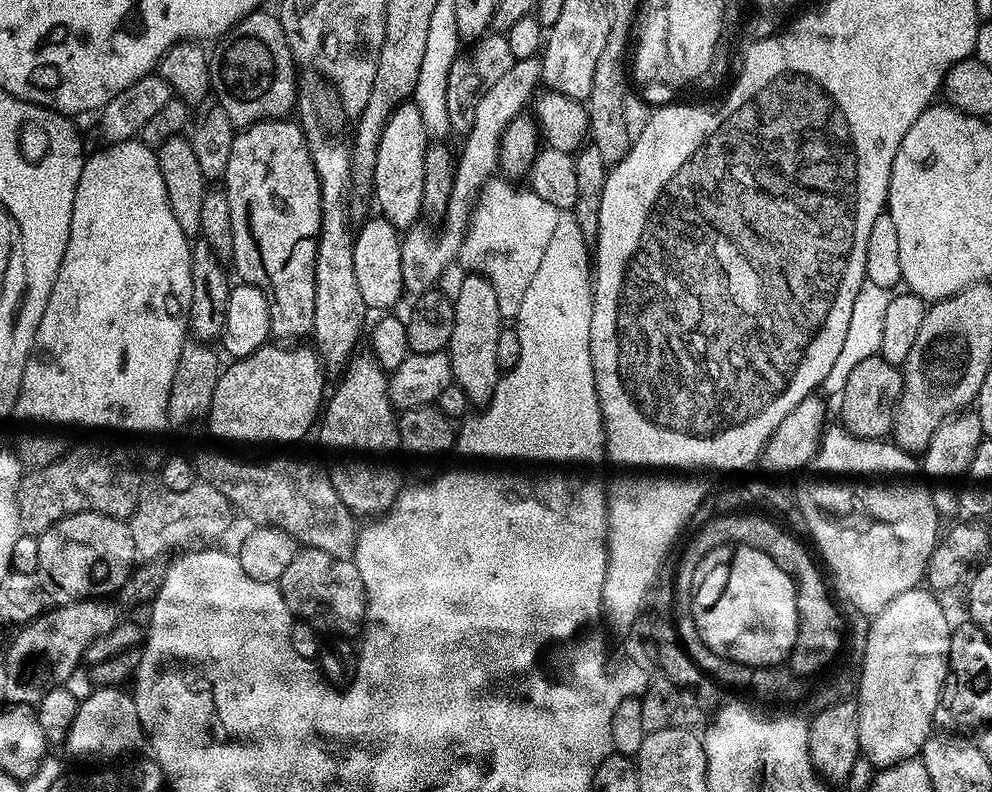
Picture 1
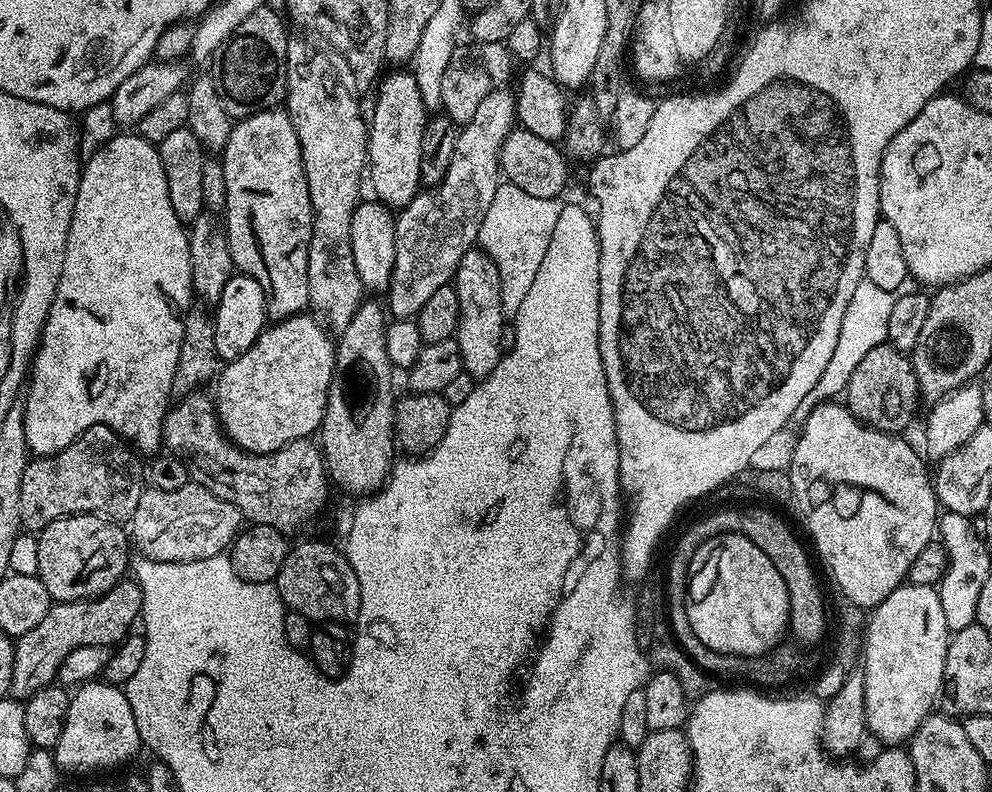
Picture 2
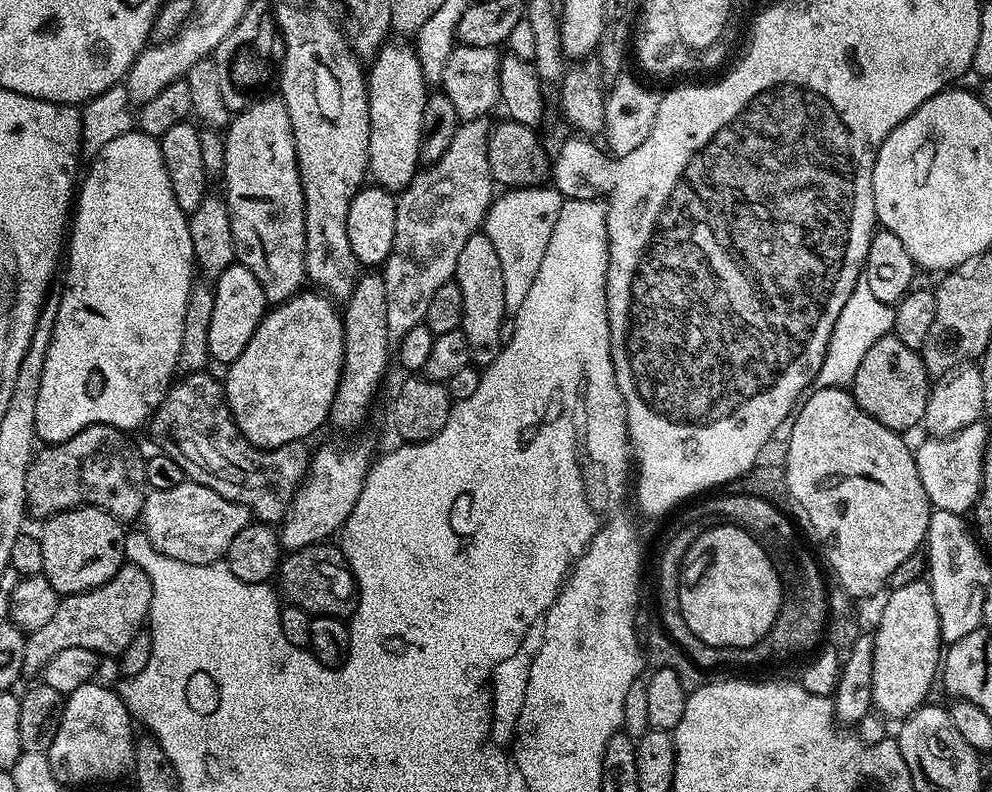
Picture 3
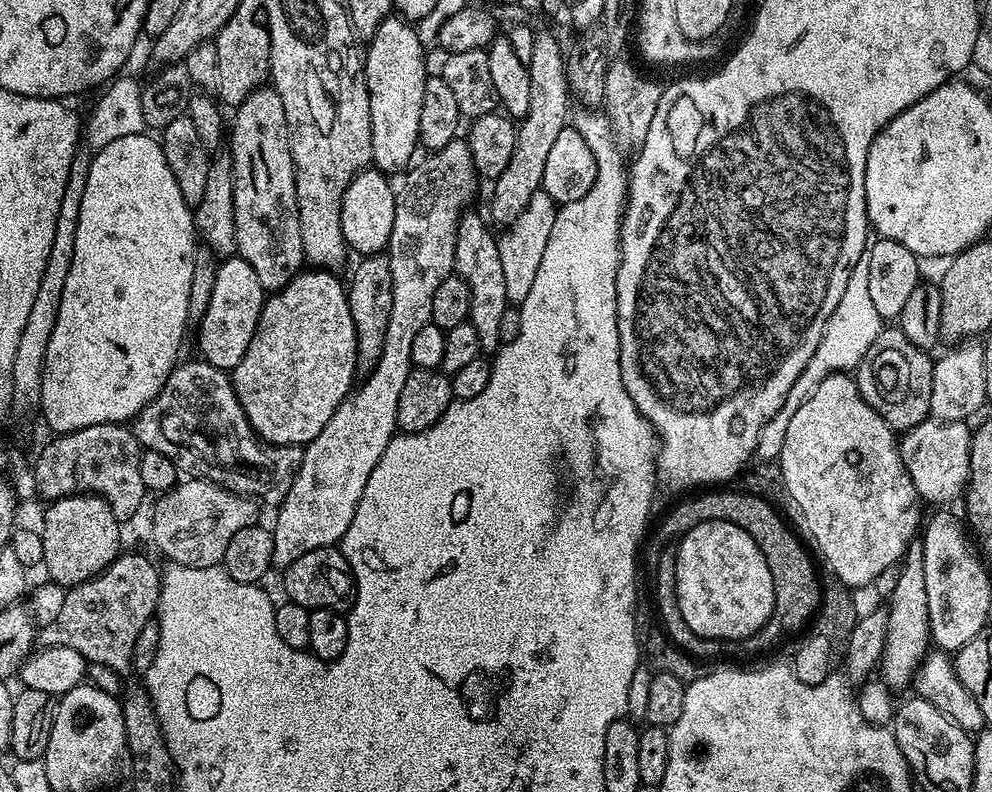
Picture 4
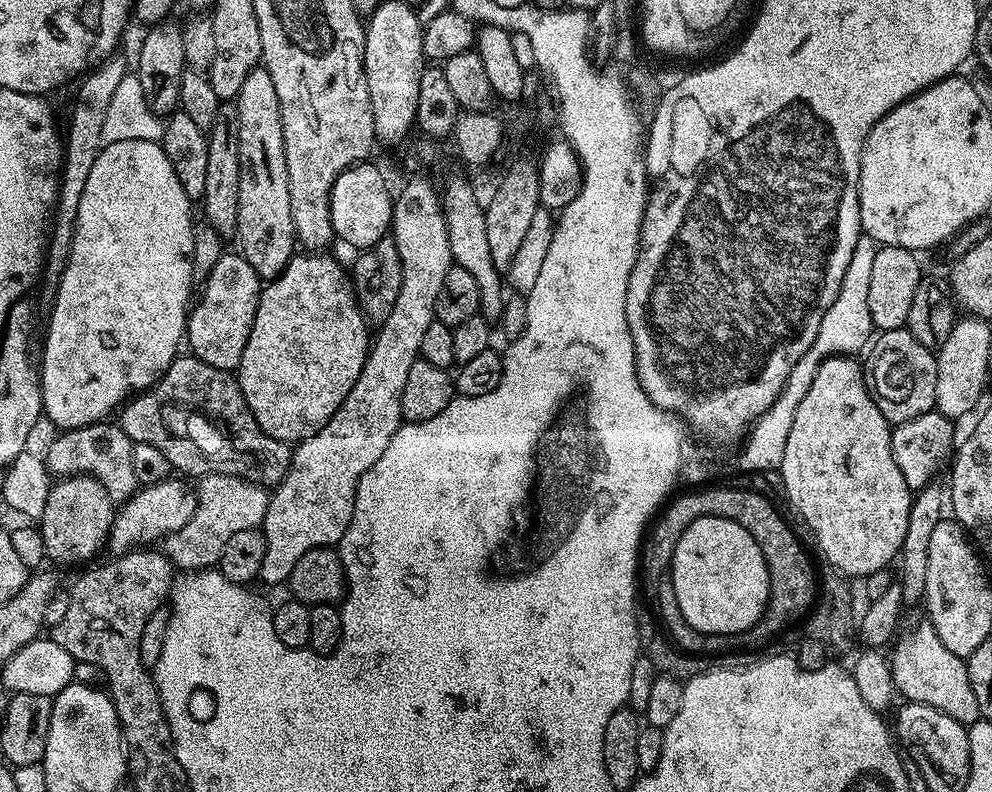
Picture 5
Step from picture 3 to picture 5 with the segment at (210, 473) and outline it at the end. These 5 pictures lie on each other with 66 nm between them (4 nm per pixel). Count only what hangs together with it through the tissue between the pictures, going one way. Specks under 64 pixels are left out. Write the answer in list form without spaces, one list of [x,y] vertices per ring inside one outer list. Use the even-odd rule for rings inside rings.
[[[191,354],[177,355],[175,362],[165,370],[157,384],[133,395],[119,409],[118,423],[133,444],[158,446],[158,450],[162,450],[162,454],[166,454],[172,463],[173,469],[177,473],[185,472],[180,473],[185,477],[199,478],[211,472],[224,472],[227,476],[240,476],[243,480],[262,484],[272,490],[282,482],[285,471],[292,464],[293,449],[283,440],[270,438],[270,434],[258,426],[250,406],[246,406],[239,379],[231,372],[206,366],[206,362]],[[188,412],[201,412],[206,419],[224,424],[224,432],[228,435],[228,456],[233,464],[228,464],[227,458],[216,452],[203,452],[188,437],[187,426],[172,421],[172,415],[184,420]]]

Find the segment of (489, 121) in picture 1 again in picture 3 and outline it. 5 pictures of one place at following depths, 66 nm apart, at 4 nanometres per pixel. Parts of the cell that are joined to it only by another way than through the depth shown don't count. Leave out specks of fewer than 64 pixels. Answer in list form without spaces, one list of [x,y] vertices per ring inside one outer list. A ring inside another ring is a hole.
[[[487,119],[466,120],[450,142],[450,150],[438,158],[438,162],[421,167],[415,178],[399,193],[396,201],[396,221],[394,222],[394,246],[388,255],[388,261],[382,266],[382,275],[386,282],[386,326],[388,335],[399,342],[406,330],[424,323],[426,309],[430,307],[430,298],[438,286],[449,283],[456,275],[458,253],[466,241],[481,231],[484,216],[494,199],[494,181],[488,162],[488,134],[490,124]]]

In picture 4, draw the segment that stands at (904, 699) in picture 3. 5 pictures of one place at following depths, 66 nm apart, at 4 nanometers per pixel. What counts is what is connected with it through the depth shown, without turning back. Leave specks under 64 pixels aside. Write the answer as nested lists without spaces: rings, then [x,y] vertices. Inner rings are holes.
[[[917,538],[910,542],[910,546],[904,551],[902,565],[904,568],[899,577],[898,586],[894,586],[890,597],[886,646],[884,656],[878,665],[879,675],[892,690],[904,688],[907,684],[909,687],[915,681],[920,664],[930,651],[923,539]]]

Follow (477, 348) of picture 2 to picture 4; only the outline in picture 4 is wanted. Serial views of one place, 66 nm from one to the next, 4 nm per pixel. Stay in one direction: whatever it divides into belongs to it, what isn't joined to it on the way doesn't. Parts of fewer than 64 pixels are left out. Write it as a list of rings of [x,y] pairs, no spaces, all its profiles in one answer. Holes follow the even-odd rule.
[[[469,210],[458,222],[458,238],[454,250],[454,272],[470,288],[470,314],[467,323],[478,330],[481,349],[499,349],[502,343],[502,314],[509,308],[506,298],[506,278],[502,271],[502,258],[497,233],[491,232],[489,221],[480,217],[475,210]]]

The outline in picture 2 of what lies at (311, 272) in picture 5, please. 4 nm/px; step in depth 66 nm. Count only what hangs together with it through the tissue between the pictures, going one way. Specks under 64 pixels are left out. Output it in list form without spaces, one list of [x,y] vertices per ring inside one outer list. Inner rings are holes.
[[[308,315],[269,323],[242,358],[234,358],[223,365],[215,381],[216,417],[224,435],[243,452],[276,452],[290,442],[311,437],[319,429],[336,365],[336,346],[333,337],[328,337],[329,329],[315,315]]]

